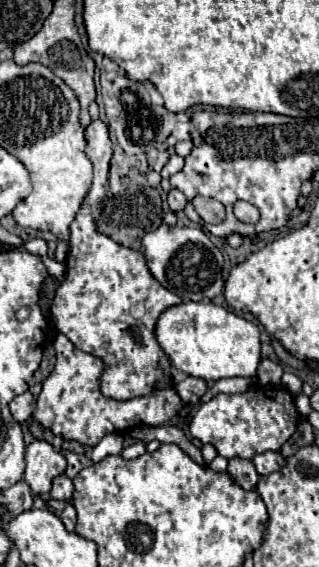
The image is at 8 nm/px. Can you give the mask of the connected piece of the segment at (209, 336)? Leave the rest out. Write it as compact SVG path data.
M182 302L178 306L168 308L158 324L156 324L156 340L160 342L162 350L170 358L172 366L186 372L188 376L196 376L202 380L220 380L220 378L252 378L258 372L260 364L260 328L254 322L244 320L242 316L236 316L232 310L226 310L224 306L212 304L212 302Z

